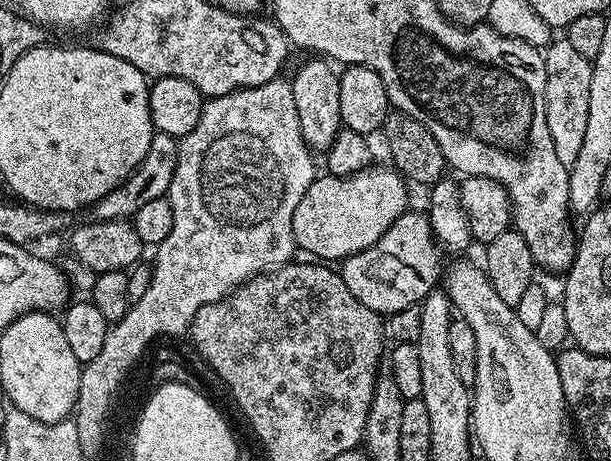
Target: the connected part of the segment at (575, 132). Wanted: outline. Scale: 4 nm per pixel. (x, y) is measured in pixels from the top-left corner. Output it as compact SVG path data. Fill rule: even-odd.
M555 39L546 46L543 53L543 62L545 63L545 119L549 123L549 136L553 139L553 151L557 151L557 159L561 159L561 163L570 166L577 160L577 155L581 155L581 143L585 139L585 127L589 124L589 83L591 82L592 58L580 55L580 53L567 42L566 39Z

